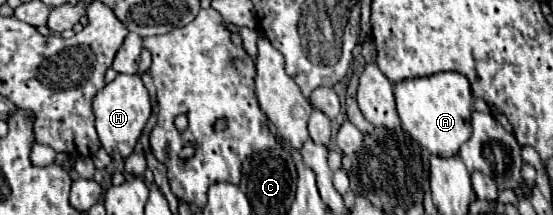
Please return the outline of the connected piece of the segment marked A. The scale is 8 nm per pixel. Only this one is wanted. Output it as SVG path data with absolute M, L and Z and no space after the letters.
M439 72L435 76L411 78L395 84L395 102L403 128L431 154L449 158L471 138L473 94L469 80L459 72Z

